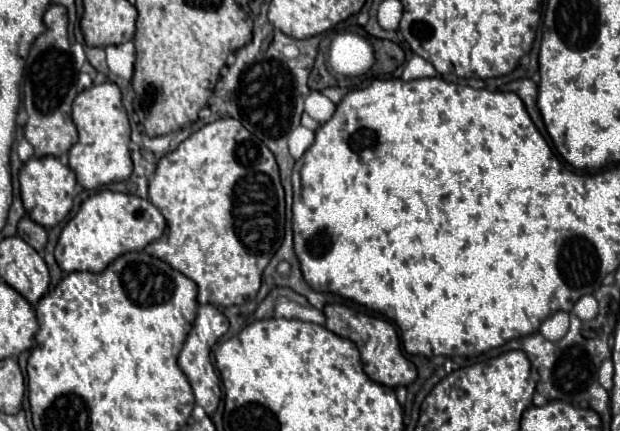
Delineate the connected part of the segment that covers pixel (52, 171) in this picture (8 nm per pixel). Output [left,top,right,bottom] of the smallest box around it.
[19,157,77,227]

